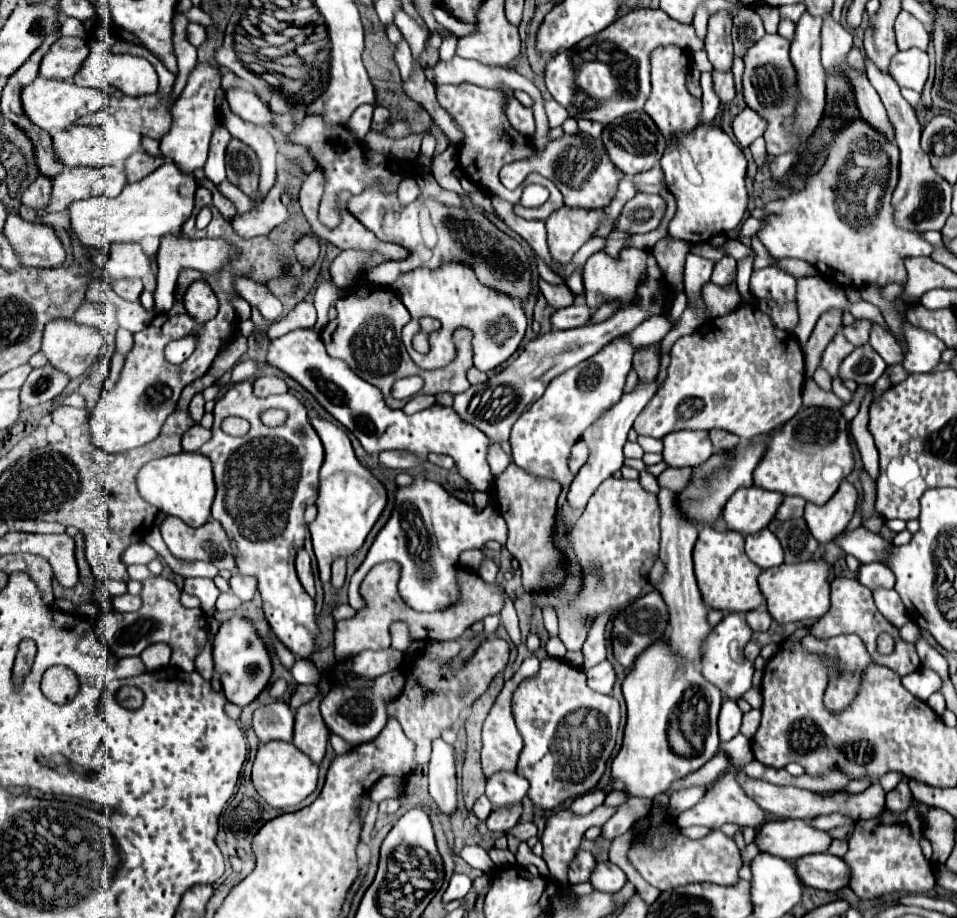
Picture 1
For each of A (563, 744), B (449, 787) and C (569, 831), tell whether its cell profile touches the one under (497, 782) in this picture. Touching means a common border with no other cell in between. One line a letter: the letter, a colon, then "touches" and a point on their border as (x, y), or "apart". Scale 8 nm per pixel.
A: touches (525, 779)
B: apart
C: apart

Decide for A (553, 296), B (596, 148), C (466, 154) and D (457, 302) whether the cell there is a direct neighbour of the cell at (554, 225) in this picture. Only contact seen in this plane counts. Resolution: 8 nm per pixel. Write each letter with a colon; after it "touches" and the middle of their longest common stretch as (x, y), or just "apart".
A: apart
B: touches (582, 208)
C: touches (554, 211)
D: apart

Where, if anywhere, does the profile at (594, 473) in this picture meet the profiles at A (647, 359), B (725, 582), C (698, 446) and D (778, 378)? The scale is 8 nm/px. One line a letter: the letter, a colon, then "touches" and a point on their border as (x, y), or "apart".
A: touches (648, 379)
B: apart
C: apart
D: touches (645, 405)

